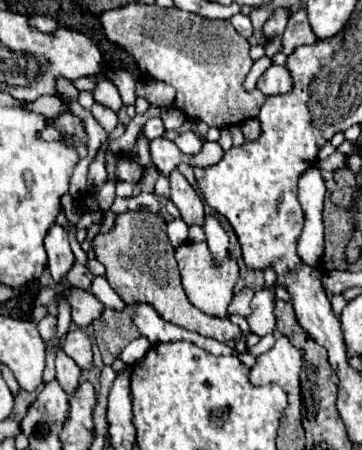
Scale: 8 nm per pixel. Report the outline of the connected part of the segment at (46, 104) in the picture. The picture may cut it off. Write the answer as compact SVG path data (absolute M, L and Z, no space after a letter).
M43 96L43 98L37 98L33 102L27 102L25 104L27 110L31 112L37 112L37 114L43 114L45 118L59 118L61 114L67 112L67 106L61 102L61 98L57 96Z

